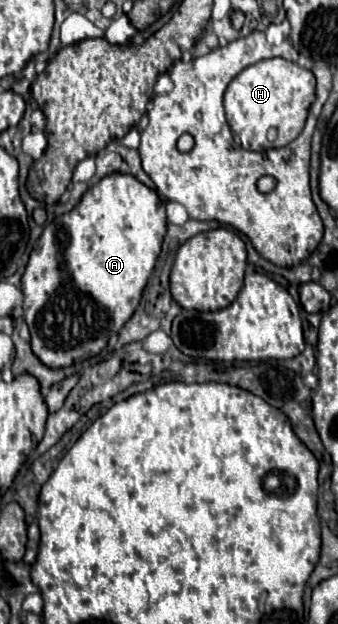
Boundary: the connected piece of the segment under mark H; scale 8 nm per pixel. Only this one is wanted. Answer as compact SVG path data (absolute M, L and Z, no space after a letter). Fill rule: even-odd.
M252 32L246 36L246 66L226 88L224 108L232 132L240 138L244 150L264 152L270 148L282 148L290 144L304 128L308 110L316 100L316 80L314 74L306 68L300 68L296 62L276 58L290 56L290 46L272 46L266 40L264 32ZM274 126L278 138L268 142L266 132Z

